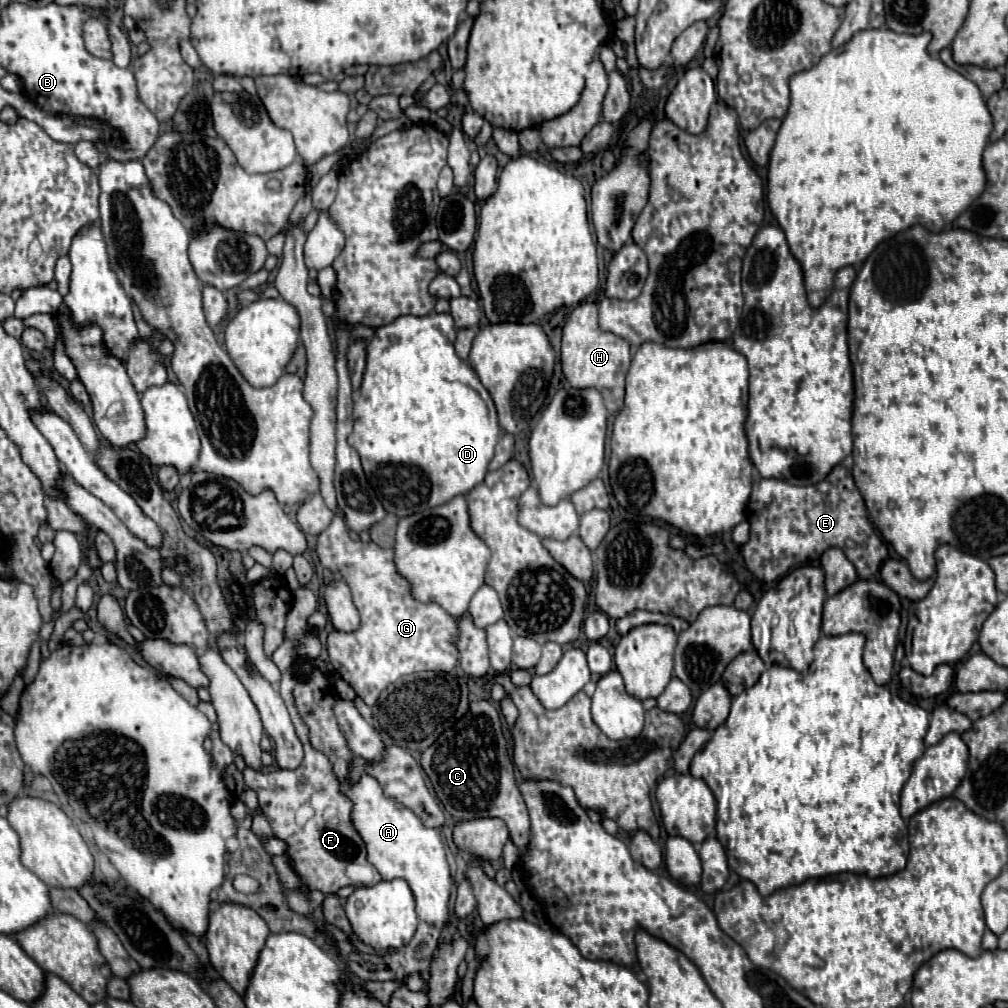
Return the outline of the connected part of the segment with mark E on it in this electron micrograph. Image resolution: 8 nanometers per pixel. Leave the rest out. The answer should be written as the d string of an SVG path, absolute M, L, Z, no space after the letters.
M837 465L821 483L807 485L807 487L789 485L787 481L781 481L781 479L759 479L753 485L747 519L751 523L751 537L745 545L739 547L739 553L745 559L747 569L757 579L767 581L767 583L779 581L781 577L789 573L789 569L797 569L801 565L819 565L821 553L829 547L843 549L849 561L855 565L857 575L865 579L875 575L881 569L883 561L887 559L887 545L883 543L883 539L871 525L863 497L853 481L853 475L843 465Z

